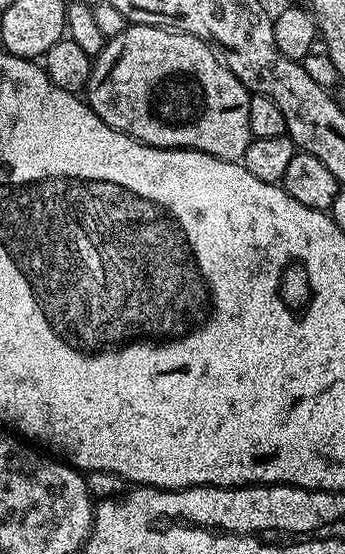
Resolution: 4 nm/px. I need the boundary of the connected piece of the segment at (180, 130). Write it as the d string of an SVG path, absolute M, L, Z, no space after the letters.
M132 24L121 34L108 39L107 45L101 50L101 54L94 57L91 65L91 77L85 89L85 103L116 132L124 132L131 139L140 140L142 144L148 144L154 148L192 148L195 152L204 152L222 160L234 160L236 162L242 161L245 150L250 146L253 139L249 130L249 102L251 98L252 93L227 69L226 63L220 59L212 45L184 32L173 32L169 28L154 28L148 24Z

